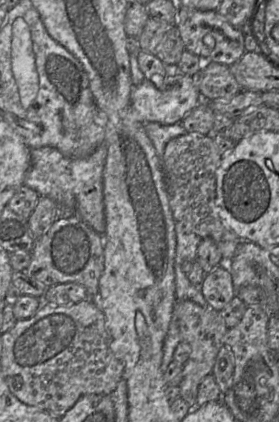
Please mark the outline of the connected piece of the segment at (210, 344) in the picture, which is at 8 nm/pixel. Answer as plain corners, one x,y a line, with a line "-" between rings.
177,300
173,310
177,317
181,340
191,347
188,359
183,364
180,380
180,396
189,406
196,403
198,386
201,380
209,373
215,363
216,356
224,344
224,336
228,331
220,311
209,307
202,307
191,300

